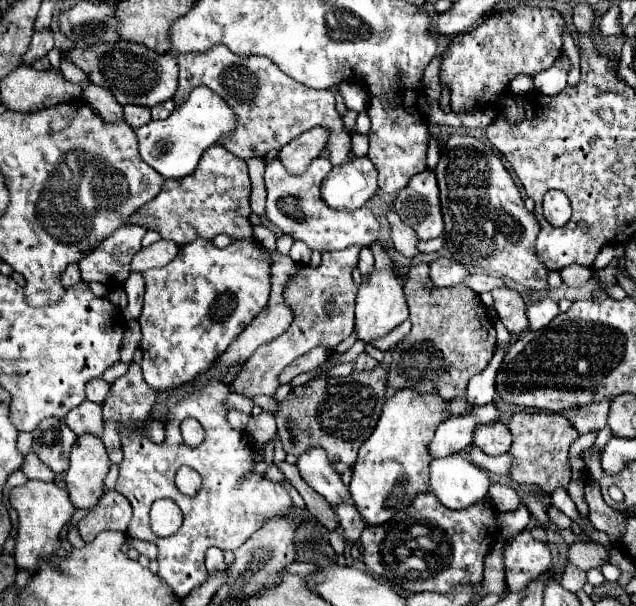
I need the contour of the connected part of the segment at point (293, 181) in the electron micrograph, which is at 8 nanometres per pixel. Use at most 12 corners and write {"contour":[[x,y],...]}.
{"contour":[[327,158],[293,176],[265,166],[265,216],[311,250],[369,246],[379,222],[363,206],[321,198]]}

